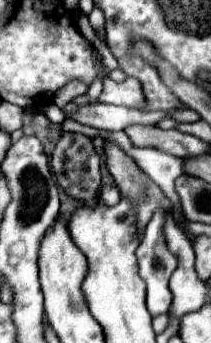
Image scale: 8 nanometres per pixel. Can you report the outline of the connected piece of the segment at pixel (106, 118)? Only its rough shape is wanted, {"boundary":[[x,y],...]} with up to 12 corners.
{"boundary":[[83,105],[75,121],[121,131],[127,125],[155,125],[167,113],[117,105]]}

